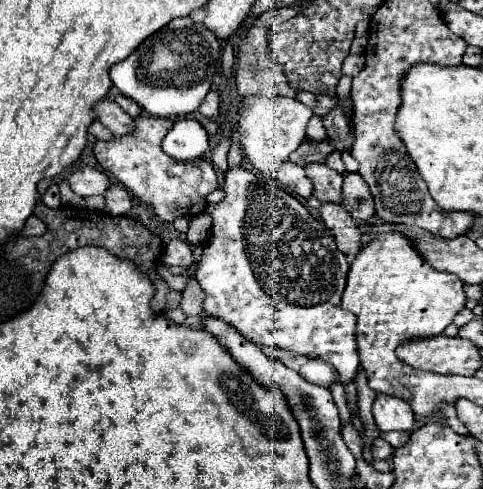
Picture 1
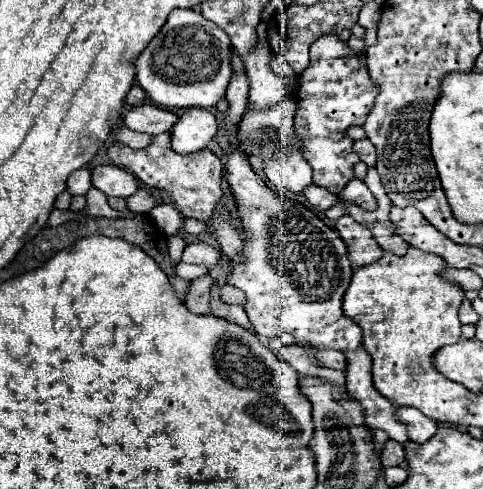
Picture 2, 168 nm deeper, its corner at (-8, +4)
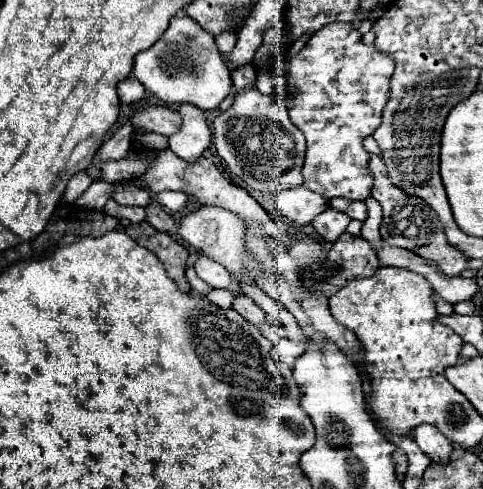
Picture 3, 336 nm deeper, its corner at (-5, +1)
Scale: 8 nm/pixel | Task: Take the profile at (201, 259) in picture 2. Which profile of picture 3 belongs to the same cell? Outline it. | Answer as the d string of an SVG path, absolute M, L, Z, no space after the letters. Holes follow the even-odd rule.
M199 256L197 264L195 264L195 272L211 288L227 288L231 284L229 272L225 272L225 268L221 268L221 264L213 264L213 260L209 260L207 256Z

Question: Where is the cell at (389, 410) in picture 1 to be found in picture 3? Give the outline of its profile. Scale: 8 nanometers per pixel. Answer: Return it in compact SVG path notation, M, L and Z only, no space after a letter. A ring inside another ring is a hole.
M423 424L421 428L413 430L413 438L415 438L417 446L421 448L421 452L431 458L431 462L435 462L435 464L449 462L451 452L453 452L453 444L449 440L445 440L441 434L437 434L437 430Z

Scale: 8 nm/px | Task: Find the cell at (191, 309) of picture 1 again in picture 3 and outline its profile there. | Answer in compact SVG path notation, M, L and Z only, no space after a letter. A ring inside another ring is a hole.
M237 296L235 302L233 302L233 310L237 310L243 318L247 318L255 326L267 322L267 314L251 298L247 298L247 296Z

